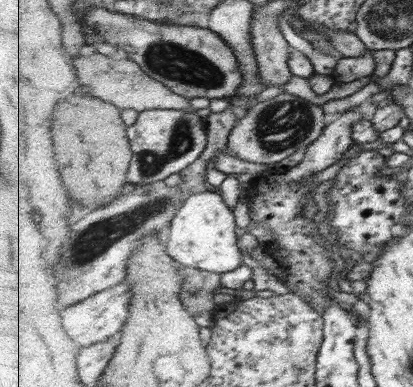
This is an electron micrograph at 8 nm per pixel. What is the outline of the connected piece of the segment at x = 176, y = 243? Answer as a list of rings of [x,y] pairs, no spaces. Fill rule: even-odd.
[[[208,187],[195,191],[184,202],[171,222],[166,247],[168,254],[183,267],[199,268],[221,275],[243,265],[234,212],[228,208],[218,190]]]

